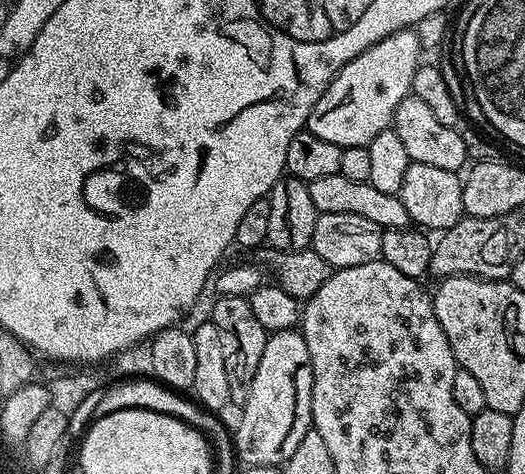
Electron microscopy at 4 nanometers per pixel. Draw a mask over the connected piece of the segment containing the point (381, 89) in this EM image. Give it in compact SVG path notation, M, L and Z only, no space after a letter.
M413 28L402 29L399 33L380 39L375 45L368 47L368 51L356 55L356 59L352 59L334 76L324 95L320 95L320 99L306 116L305 132L317 135L319 139L325 139L327 143L336 143L341 149L361 145L369 147L372 139L380 135L380 131L391 128L400 99L411 96L412 79L423 60L422 56L424 56L424 50Z

